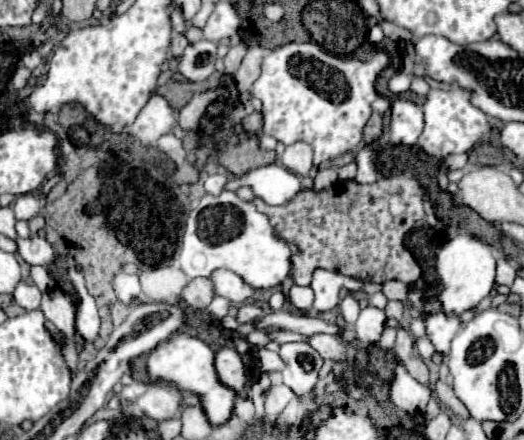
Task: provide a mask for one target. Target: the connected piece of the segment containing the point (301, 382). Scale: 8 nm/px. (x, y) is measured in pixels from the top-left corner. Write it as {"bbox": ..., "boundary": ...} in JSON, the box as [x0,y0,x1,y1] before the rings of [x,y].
{"bbox":[278,342,324,424],"boundary":[[[304,342],[280,344],[278,354],[286,364],[282,370],[284,384],[290,386],[298,396],[304,396],[304,400],[302,400],[302,406],[306,408],[304,424],[308,424],[310,414],[316,408],[310,402],[310,396],[312,396],[314,384],[318,382],[318,370],[322,368],[324,360],[310,344],[304,344]]]}

